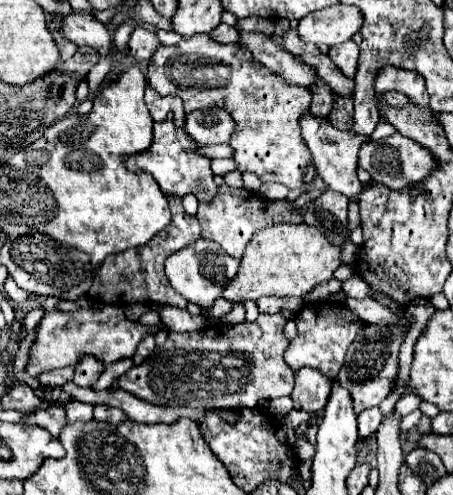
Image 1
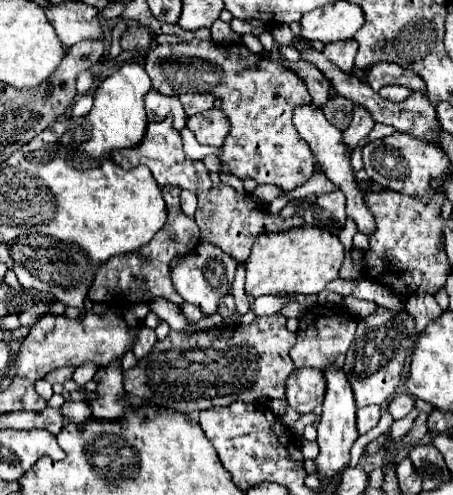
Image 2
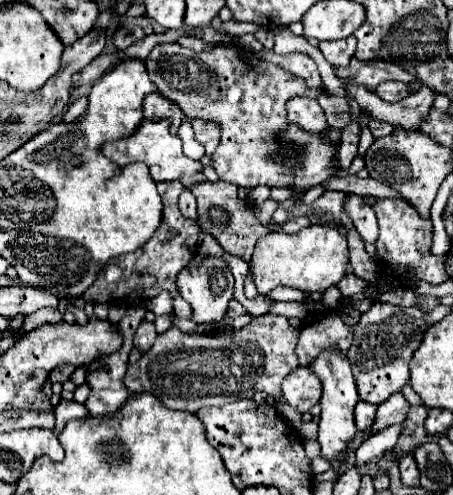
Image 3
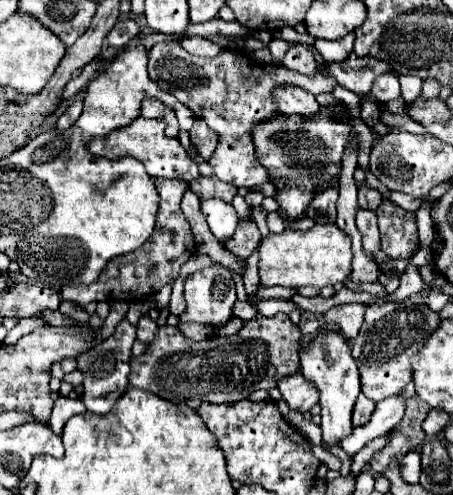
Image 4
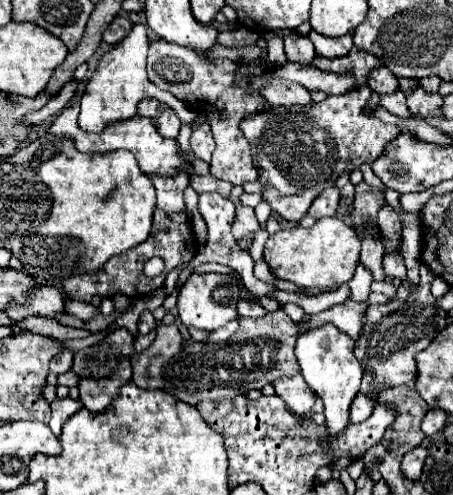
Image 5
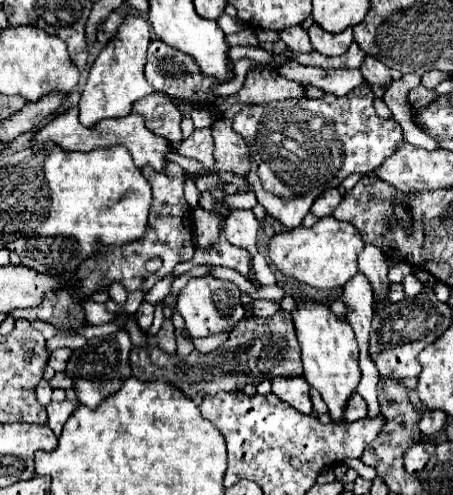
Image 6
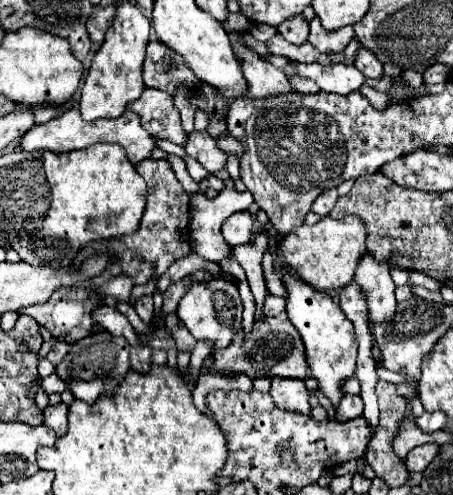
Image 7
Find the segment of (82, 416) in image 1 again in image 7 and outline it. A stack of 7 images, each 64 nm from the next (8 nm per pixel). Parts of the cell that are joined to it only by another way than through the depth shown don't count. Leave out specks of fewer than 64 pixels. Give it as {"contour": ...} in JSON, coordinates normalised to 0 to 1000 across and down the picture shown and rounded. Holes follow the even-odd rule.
{"contour":[[[128,816],[128,820],[102,820],[95,828],[97,857],[110,861],[128,881],[141,881],[150,869],[150,848],[146,848],[150,820]]]}

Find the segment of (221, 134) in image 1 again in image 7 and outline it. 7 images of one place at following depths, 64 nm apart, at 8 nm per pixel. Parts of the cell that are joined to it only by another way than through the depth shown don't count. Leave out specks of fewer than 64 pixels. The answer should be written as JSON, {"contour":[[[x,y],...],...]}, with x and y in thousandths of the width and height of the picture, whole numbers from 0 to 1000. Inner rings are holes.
{"contour":[[[424,267],[415,275],[411,311],[437,323],[459,347],[481,347],[499,339],[499,307],[490,307],[455,267]]]}

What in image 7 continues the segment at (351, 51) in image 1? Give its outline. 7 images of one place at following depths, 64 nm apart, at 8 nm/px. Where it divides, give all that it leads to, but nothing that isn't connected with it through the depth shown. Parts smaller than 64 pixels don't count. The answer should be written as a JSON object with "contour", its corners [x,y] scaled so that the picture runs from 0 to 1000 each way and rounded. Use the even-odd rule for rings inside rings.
{"contour":[[[689,36],[684,44],[684,69],[680,85],[702,97],[706,105],[728,105],[728,101],[755,101],[773,81],[781,77],[781,61],[768,53],[759,61],[715,61],[706,40]]]}

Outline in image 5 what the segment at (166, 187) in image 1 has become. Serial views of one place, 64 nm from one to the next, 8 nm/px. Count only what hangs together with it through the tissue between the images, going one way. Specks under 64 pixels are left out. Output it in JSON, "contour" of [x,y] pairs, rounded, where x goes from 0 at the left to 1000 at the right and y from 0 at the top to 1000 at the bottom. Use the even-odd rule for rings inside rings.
{"contour":[[[174,208],[159,210],[150,218],[137,222],[137,230],[115,246],[106,271],[119,275],[146,275],[155,283],[163,283],[163,295],[177,307],[243,307],[243,303],[287,303],[300,315],[300,327],[309,335],[313,347],[322,352],[344,352],[344,356],[384,356],[393,343],[411,343],[419,352],[419,339],[406,331],[406,315],[397,311],[393,295],[384,283],[358,279],[344,267],[344,255],[318,238],[318,234],[291,234],[283,242],[265,242],[265,246],[247,246],[238,251],[221,271],[203,271],[203,267],[185,267],[172,255],[172,234],[177,228]]]}

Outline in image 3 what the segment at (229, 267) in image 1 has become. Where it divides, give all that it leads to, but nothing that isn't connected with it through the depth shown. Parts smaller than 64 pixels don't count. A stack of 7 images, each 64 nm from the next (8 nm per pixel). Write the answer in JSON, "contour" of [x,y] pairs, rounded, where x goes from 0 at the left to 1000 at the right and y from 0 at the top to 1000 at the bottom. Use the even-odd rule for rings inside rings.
{"contour":[[[459,517],[437,541],[406,541],[389,574],[402,602],[424,618],[424,651],[486,651],[499,642],[503,614],[517,602],[517,558],[499,529]]]}

